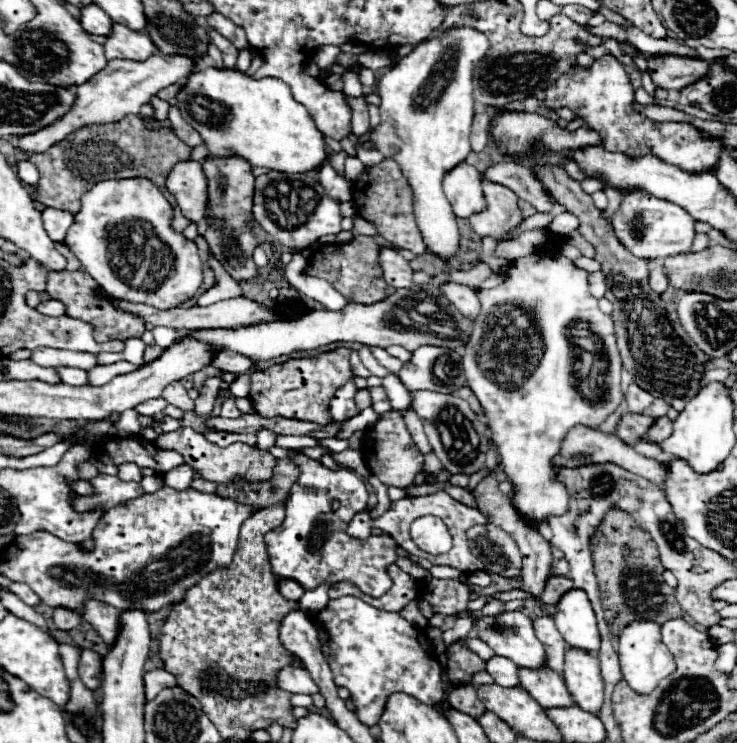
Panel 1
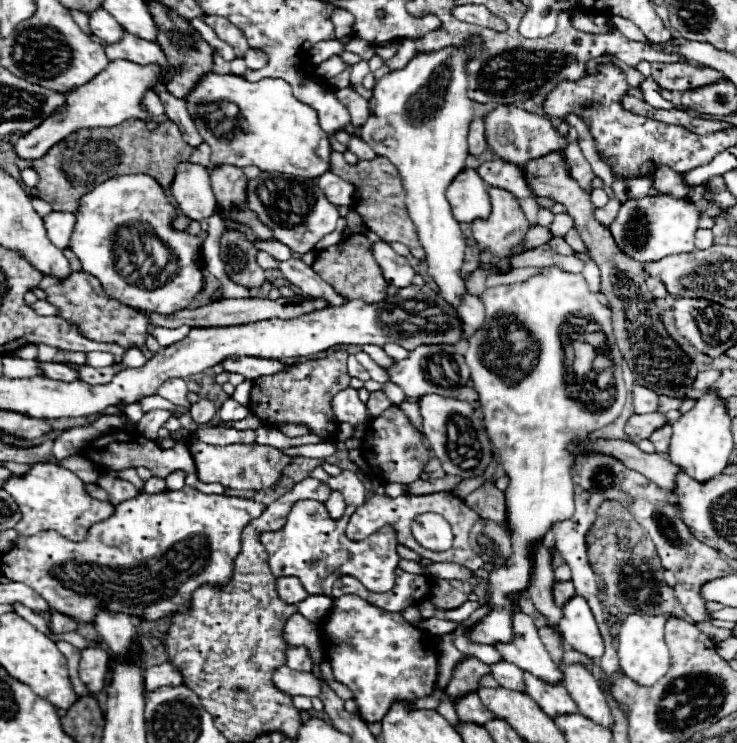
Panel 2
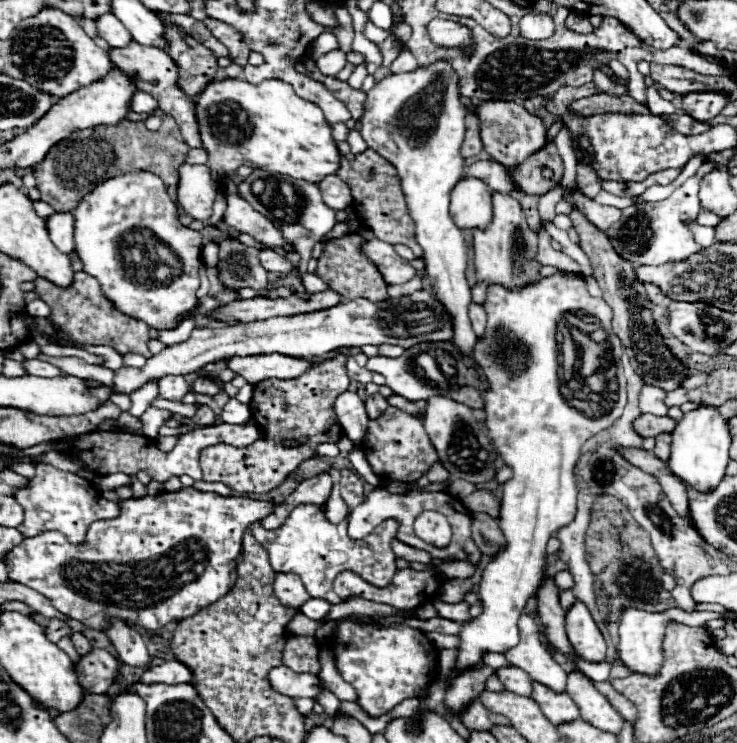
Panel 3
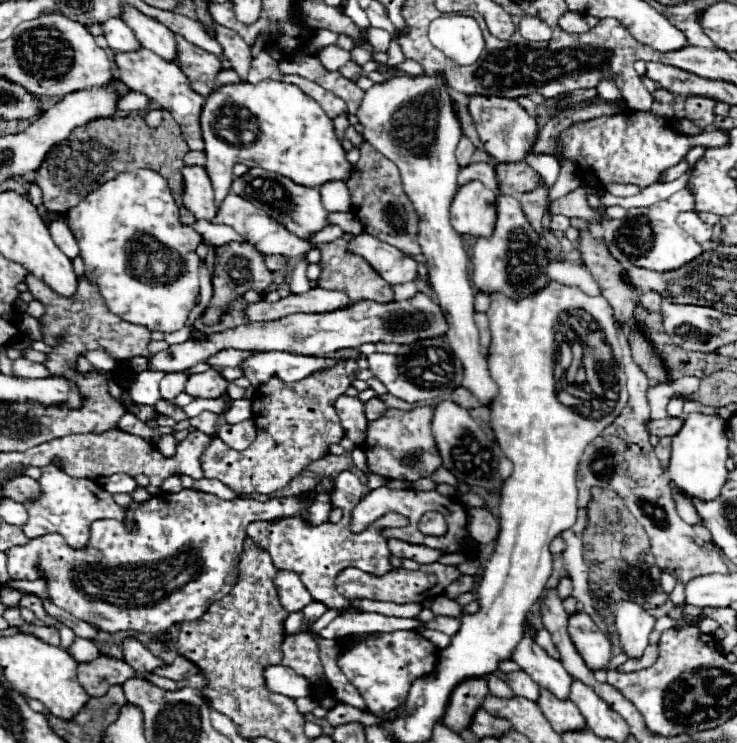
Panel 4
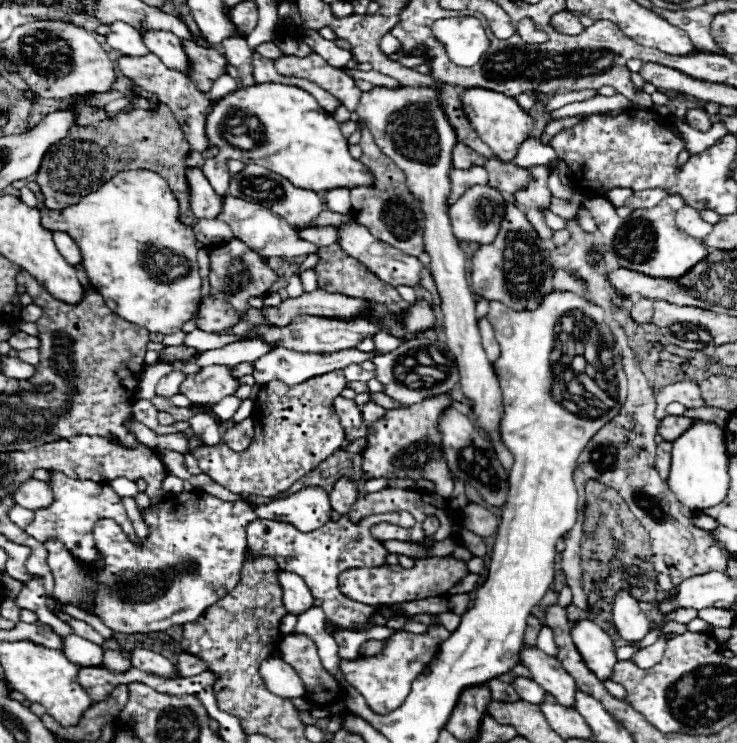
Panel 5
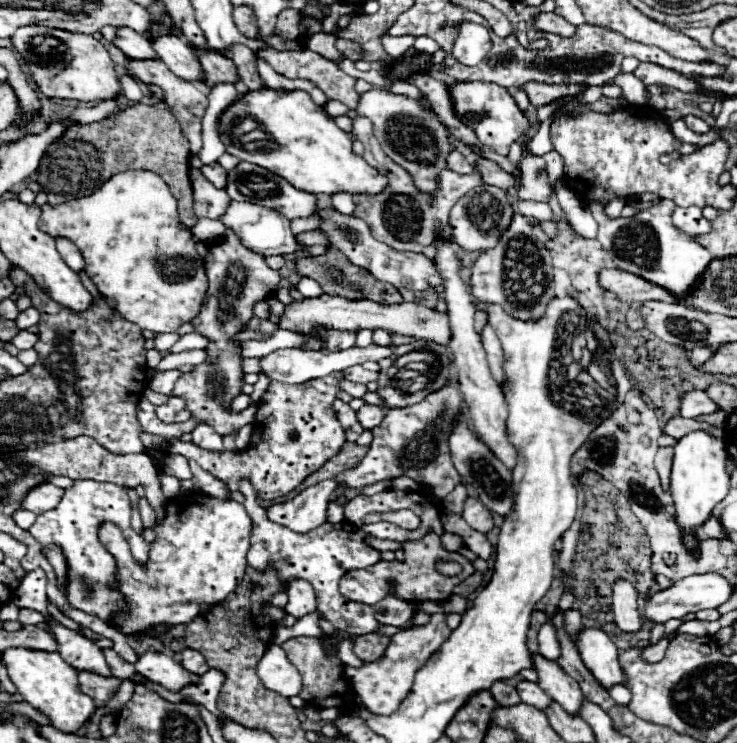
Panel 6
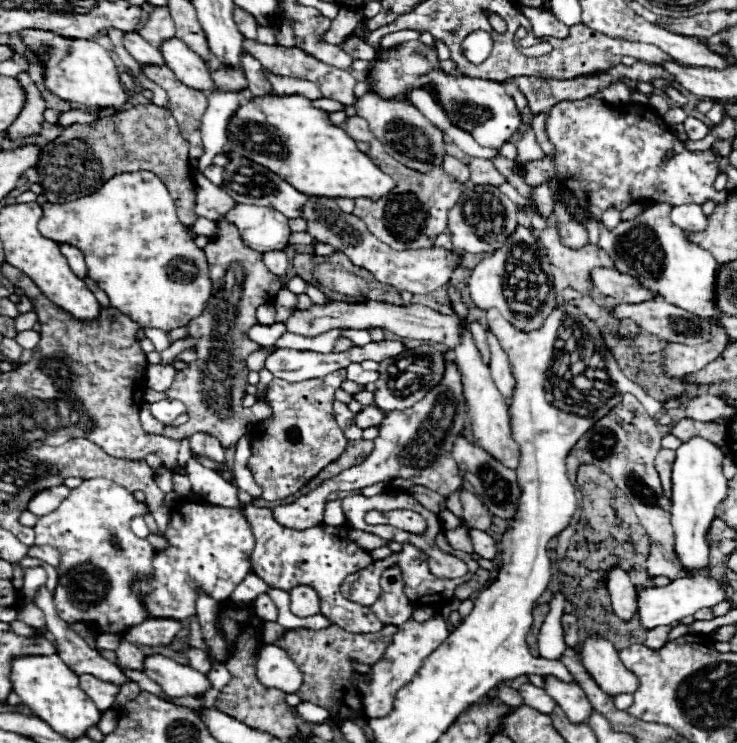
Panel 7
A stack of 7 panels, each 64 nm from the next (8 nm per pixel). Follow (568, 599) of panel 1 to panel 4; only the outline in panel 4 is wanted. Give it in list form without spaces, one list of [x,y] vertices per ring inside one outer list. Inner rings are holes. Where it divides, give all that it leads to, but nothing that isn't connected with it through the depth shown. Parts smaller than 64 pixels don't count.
[[[572,614],[568,618],[568,634],[590,670],[604,670],[610,664],[612,644],[588,614]]]

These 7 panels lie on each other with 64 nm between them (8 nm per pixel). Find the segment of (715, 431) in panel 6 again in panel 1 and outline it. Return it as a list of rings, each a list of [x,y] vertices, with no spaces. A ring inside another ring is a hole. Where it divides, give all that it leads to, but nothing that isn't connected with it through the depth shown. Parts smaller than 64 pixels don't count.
[[[628,412],[628,414],[622,416],[616,434],[618,434],[618,438],[624,440],[626,444],[634,446],[634,444],[640,442],[642,438],[646,438],[646,434],[648,434],[648,430],[650,430],[650,426],[652,426],[654,422],[656,422],[654,416],[646,416],[646,414],[634,416],[634,414]]]

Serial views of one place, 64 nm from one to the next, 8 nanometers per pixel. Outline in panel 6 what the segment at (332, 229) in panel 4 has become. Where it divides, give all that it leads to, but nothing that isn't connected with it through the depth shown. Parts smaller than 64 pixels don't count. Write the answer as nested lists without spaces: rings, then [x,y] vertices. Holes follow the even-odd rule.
[[[316,230],[296,234],[296,242],[298,242],[298,244],[304,244],[304,246],[312,246],[312,244],[328,244],[326,236],[324,236],[322,232],[316,232]]]

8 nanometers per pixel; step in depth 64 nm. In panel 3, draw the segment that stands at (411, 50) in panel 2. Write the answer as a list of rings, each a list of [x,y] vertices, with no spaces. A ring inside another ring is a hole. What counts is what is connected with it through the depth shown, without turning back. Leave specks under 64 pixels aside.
[[[402,48],[402,52],[400,52],[400,56],[392,62],[392,66],[390,66],[390,70],[394,72],[394,74],[404,74],[404,72],[412,72],[412,70],[416,70],[418,68],[418,62],[412,58],[412,52],[408,52],[406,48]]]

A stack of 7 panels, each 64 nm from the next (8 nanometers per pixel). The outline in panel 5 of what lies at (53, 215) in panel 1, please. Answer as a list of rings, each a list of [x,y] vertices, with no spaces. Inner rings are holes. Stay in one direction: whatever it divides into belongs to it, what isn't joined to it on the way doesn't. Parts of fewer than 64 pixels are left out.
[[[54,232],[54,242],[58,244],[58,252],[62,252],[62,256],[66,256],[66,262],[70,266],[78,266],[82,262],[82,256],[80,256],[80,250],[76,246],[76,242],[64,234],[64,232]]]

